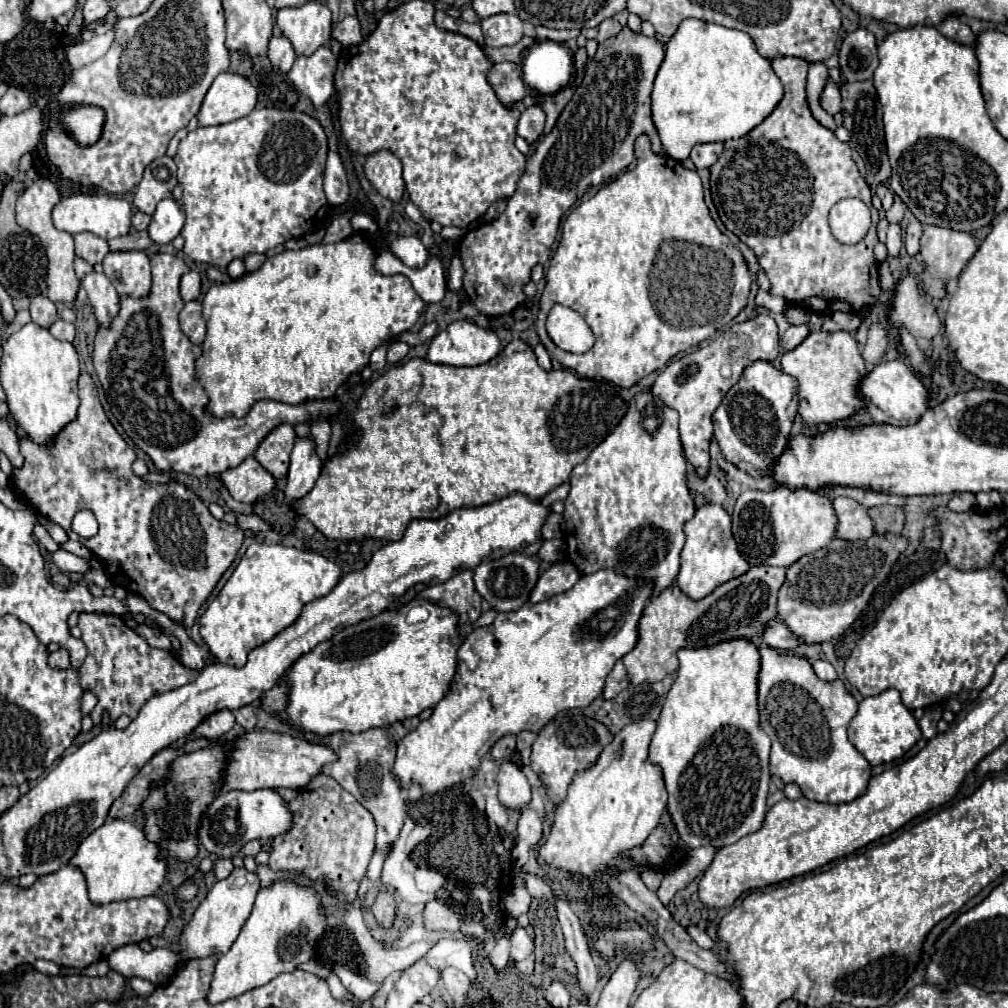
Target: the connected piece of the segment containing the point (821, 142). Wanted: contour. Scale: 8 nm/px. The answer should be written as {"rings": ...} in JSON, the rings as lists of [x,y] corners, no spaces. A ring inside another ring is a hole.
{"rings":[[[781,57],[769,61],[783,83],[783,99],[761,125],[757,125],[745,137],[725,143],[719,161],[711,167],[711,193],[715,207],[725,227],[757,253],[759,265],[771,281],[773,297],[781,295],[789,303],[807,305],[825,315],[833,311],[861,311],[863,307],[877,303],[881,295],[879,265],[873,257],[873,247],[879,241],[875,233],[879,217],[877,209],[871,205],[869,185],[865,183],[863,175],[857,169],[857,163],[851,157],[851,147],[847,143],[841,143],[833,131],[819,125],[809,111],[805,99],[805,77],[809,63],[797,57]],[[845,197],[857,197],[871,207],[873,225],[865,239],[857,245],[843,245],[835,241],[829,231],[827,213],[837,201]]]}

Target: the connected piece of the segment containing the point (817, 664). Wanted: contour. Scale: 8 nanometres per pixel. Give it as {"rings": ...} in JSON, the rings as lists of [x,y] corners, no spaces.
{"rings":[[[823,659],[813,661],[813,669],[815,669],[815,673],[817,673],[821,679],[825,679],[825,681],[837,679],[837,671],[835,671],[835,667],[833,667],[829,661],[823,661]]]}

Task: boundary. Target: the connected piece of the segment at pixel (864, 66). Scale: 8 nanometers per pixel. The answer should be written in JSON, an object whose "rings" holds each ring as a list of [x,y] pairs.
{"rings":[[[857,29],[843,39],[839,51],[839,69],[847,81],[871,79],[877,63],[877,41],[871,31]]]}

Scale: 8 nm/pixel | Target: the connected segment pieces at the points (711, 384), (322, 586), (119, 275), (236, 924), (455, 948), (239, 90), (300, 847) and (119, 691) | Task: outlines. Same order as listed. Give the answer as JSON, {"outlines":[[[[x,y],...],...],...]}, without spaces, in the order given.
{"outlines":[[[[761,313],[753,319],[735,323],[709,345],[671,361],[655,379],[651,393],[679,413],[679,439],[683,445],[683,455],[693,465],[699,479],[709,473],[709,443],[713,437],[711,417],[721,399],[739,381],[745,367],[759,359],[773,361],[777,355],[777,323],[767,313]]],[[[251,543],[233,575],[199,619],[199,633],[211,655],[233,667],[243,667],[247,653],[273,639],[297,621],[301,607],[327,595],[341,579],[341,569],[315,551]]],[[[143,251],[107,253],[103,271],[121,297],[145,297],[151,291],[151,265]]],[[[235,869],[227,879],[217,881],[213,889],[207,893],[207,897],[199,903],[191,921],[185,925],[179,937],[181,955],[185,959],[205,959],[211,955],[221,957],[225,951],[229,951],[243,923],[251,915],[257,891],[259,891],[259,877],[245,869]]],[[[439,939],[425,955],[423,959],[437,971],[453,965],[461,971],[465,971],[465,975],[471,979],[471,983],[475,983],[477,973],[473,967],[473,955],[471,951],[477,947],[475,939]]],[[[221,73],[209,87],[197,113],[199,125],[223,125],[241,119],[253,111],[257,103],[255,87],[237,73]]],[[[323,773],[299,789],[289,809],[295,815],[295,825],[289,833],[273,839],[269,867],[273,871],[295,871],[319,883],[339,903],[355,903],[359,883],[365,877],[375,849],[375,823],[371,813],[333,777]]],[[[81,613],[77,625],[83,633],[81,639],[89,651],[85,663],[79,669],[79,679],[81,687],[89,689],[97,697],[97,705],[91,711],[95,727],[99,727],[103,719],[109,719],[113,723],[121,715],[135,719],[147,699],[165,691],[179,689],[181,685],[195,681],[199,675],[199,671],[181,665],[169,651],[149,647],[149,643],[133,629],[129,629],[117,615]]]]}

